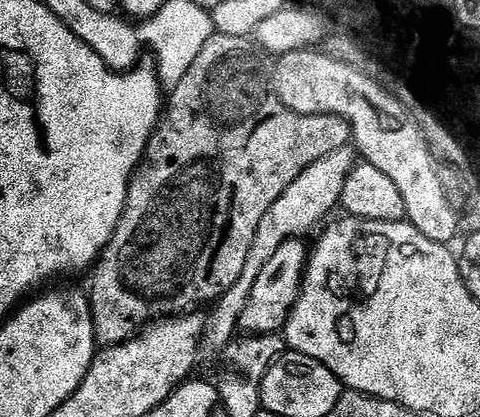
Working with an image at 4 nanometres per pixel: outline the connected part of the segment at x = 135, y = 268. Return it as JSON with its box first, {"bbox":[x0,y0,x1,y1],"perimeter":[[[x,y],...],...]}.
{"bbox":[88,34,351,345],"perimeter":[[[215,34],[204,42],[204,50],[188,66],[188,74],[169,93],[168,107],[130,178],[124,214],[92,269],[88,299],[99,345],[124,344],[155,320],[190,314],[197,304],[217,301],[244,272],[256,226],[268,214],[268,206],[312,162],[351,143],[350,123],[344,118],[301,116],[286,108],[269,87],[262,88],[258,72],[265,70],[265,62],[253,39]]]}

